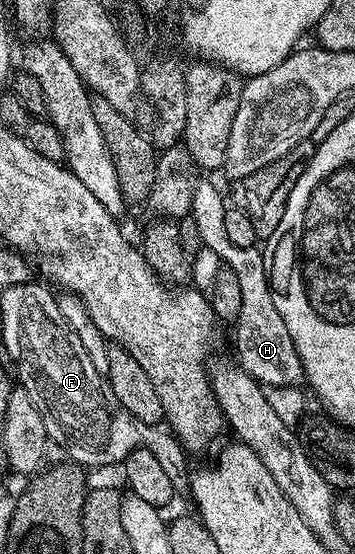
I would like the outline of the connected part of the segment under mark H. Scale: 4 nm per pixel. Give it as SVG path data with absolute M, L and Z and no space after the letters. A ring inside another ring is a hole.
M196 182L194 200L190 217L198 224L198 232L202 236L204 246L218 252L221 263L234 272L242 291L242 312L240 321L235 323L236 354L241 368L255 382L267 388L269 386L300 386L305 381L302 360L294 348L294 340L290 340L290 332L286 332L286 324L282 324L282 316L278 308L274 308L272 286L268 282L269 263L259 254L256 246L238 248L238 244L230 241L226 233L226 212L229 207L224 203L220 190L212 182Z

